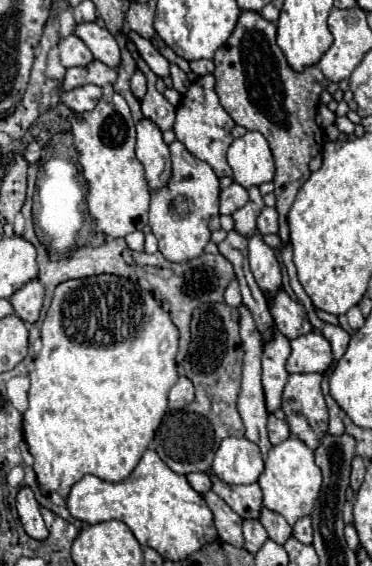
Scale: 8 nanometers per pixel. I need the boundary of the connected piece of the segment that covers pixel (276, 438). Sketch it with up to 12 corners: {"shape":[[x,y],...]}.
{"shape":[[269,417],[269,441],[273,445],[285,441],[291,435],[289,425]]}

